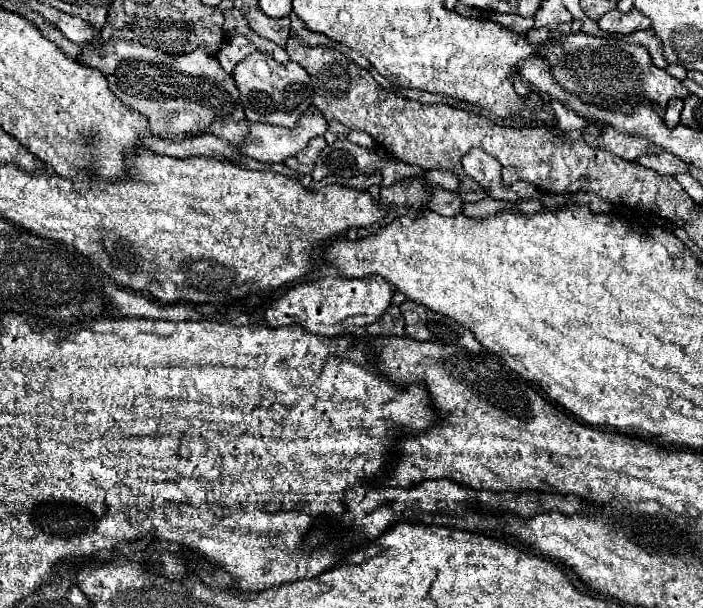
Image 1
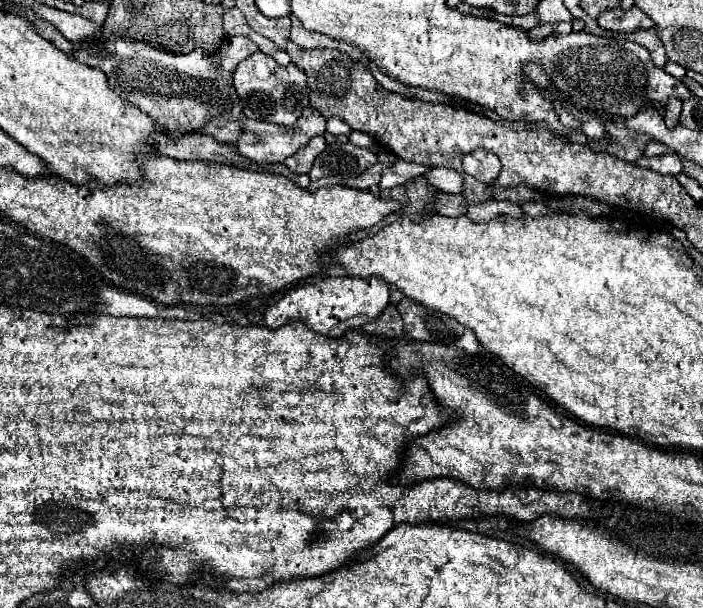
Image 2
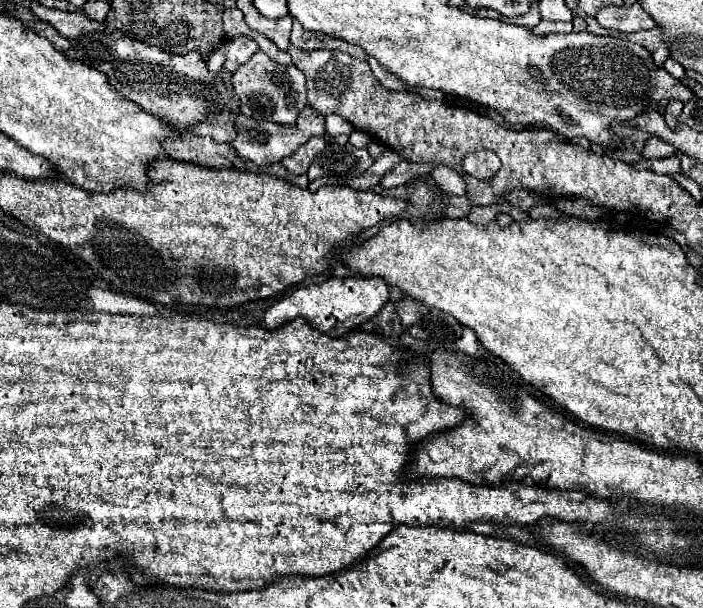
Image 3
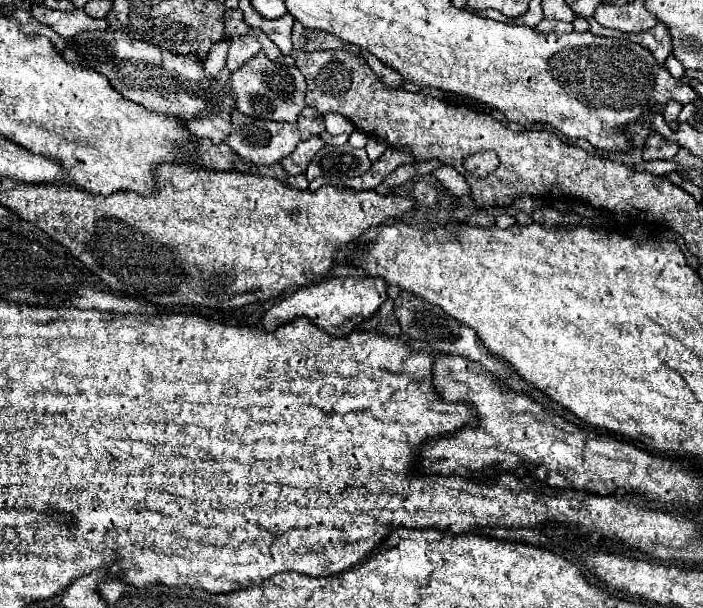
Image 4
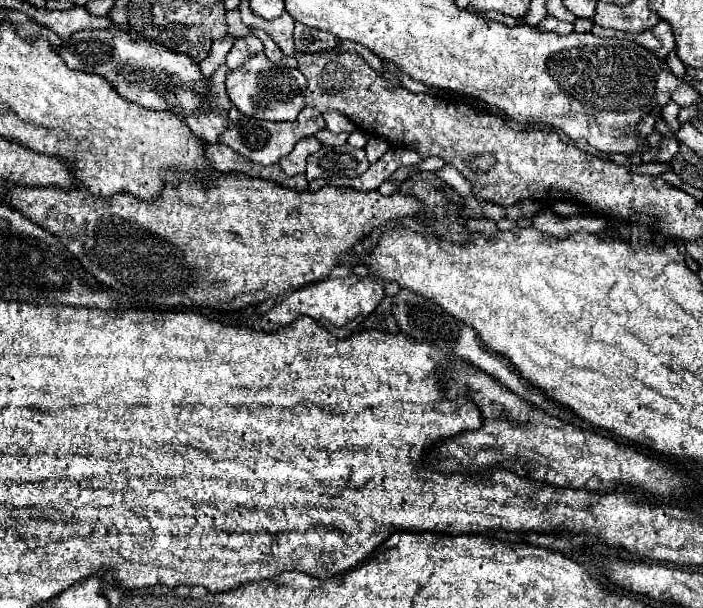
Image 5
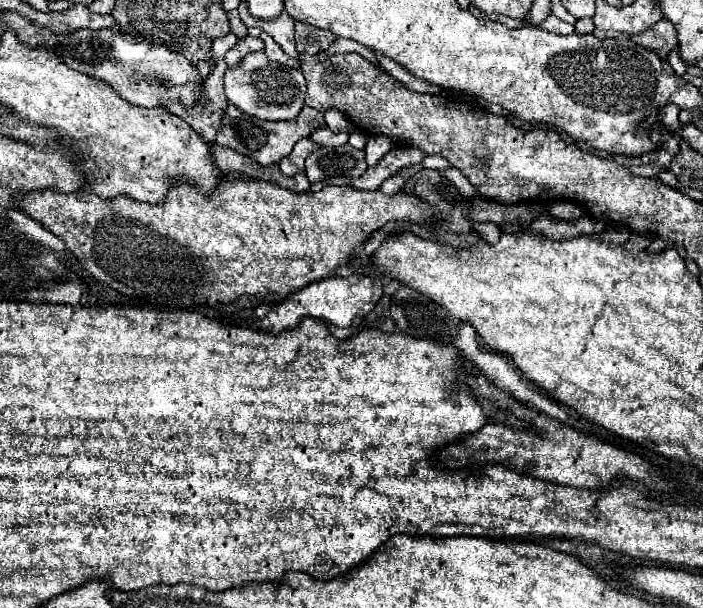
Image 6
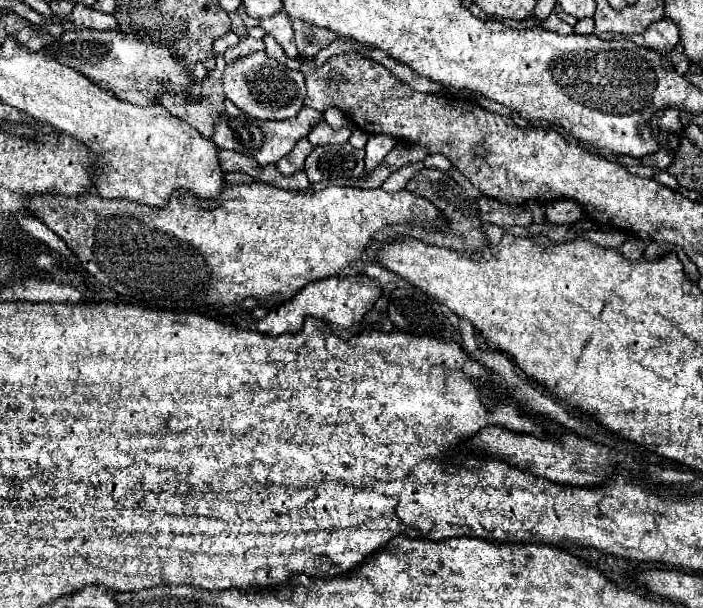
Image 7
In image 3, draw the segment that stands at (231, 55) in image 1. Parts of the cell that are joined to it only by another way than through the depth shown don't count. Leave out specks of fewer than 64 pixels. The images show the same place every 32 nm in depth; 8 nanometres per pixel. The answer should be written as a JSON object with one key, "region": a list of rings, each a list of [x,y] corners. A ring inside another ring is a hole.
{"region":[[[248,36],[230,38],[224,44],[226,44],[226,64],[224,64],[224,68],[228,72],[236,72],[236,68],[240,64],[244,64],[250,56],[254,56],[260,50],[260,46]]]}

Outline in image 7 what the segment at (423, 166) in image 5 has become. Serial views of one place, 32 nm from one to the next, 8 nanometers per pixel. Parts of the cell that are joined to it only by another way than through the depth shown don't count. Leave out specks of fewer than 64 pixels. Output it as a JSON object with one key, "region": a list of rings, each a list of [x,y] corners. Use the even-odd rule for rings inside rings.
{"region":[[[430,154],[424,162],[424,166],[427,168],[438,169],[443,172],[447,172],[453,168],[451,162],[442,154]]]}

